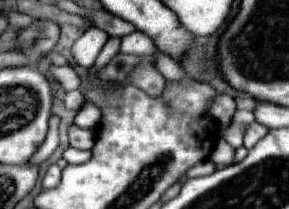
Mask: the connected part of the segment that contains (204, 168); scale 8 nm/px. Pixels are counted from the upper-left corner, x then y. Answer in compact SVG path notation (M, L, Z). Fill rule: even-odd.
M204 159L202 163L196 163L194 167L190 167L190 171L186 171L186 179L192 179L192 177L204 177L204 175L210 175L212 171L216 171L216 165L212 159Z

